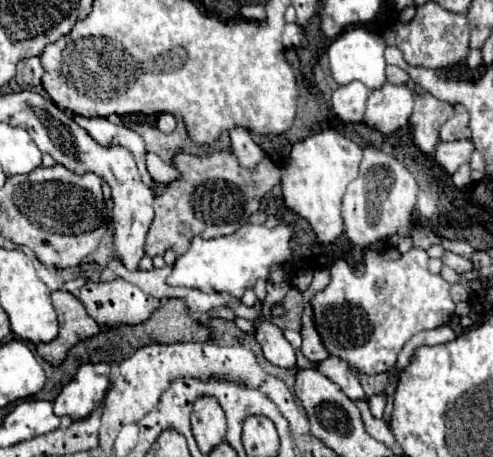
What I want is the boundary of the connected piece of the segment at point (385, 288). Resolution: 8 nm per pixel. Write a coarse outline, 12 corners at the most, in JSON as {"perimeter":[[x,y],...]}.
{"perimeter":[[412,247],[332,263],[310,305],[326,351],[364,375],[450,321],[450,285]]}

